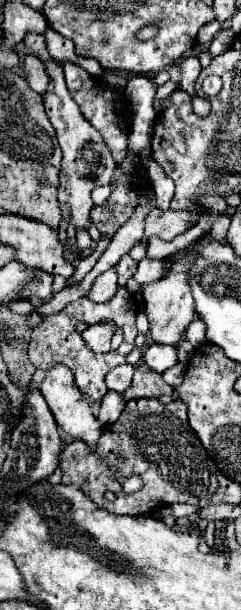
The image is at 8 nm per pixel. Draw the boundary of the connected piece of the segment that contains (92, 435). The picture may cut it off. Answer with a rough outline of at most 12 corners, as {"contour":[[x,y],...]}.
{"contour":[[63,364],[39,392],[59,428],[95,448],[103,426]]}

